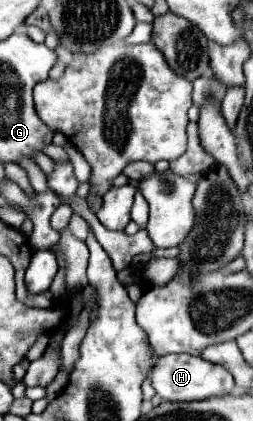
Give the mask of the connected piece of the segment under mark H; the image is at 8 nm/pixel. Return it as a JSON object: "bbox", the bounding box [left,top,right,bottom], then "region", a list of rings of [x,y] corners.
{"bbox":[150,354,234,402],"region":[[[168,354],[158,358],[154,370],[150,372],[152,386],[162,400],[188,402],[188,400],[206,400],[212,396],[226,396],[234,390],[234,380],[228,370],[218,364],[210,364],[200,356],[188,354]]]}

